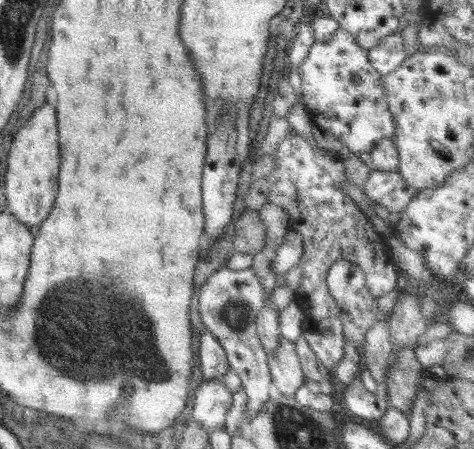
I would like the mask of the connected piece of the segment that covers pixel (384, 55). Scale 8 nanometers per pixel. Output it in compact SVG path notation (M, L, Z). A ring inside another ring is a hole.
M400 32L386 36L377 45L374 45L374 48L369 48L367 51L369 63L381 75L388 74L398 68L408 56Z

